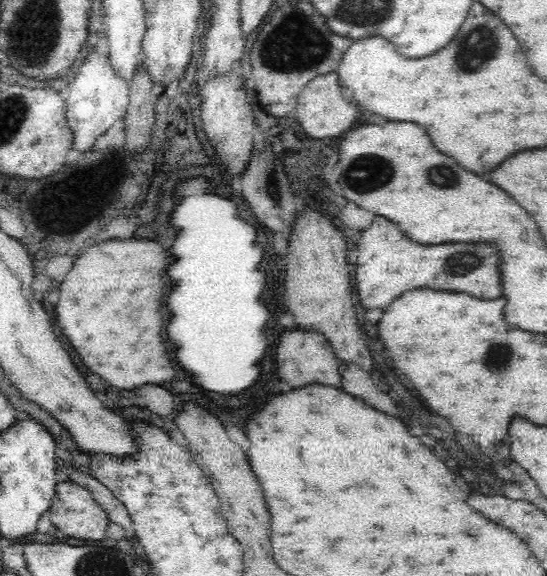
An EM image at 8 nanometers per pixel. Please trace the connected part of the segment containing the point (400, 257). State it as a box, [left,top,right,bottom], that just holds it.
[357,217,503,309]

